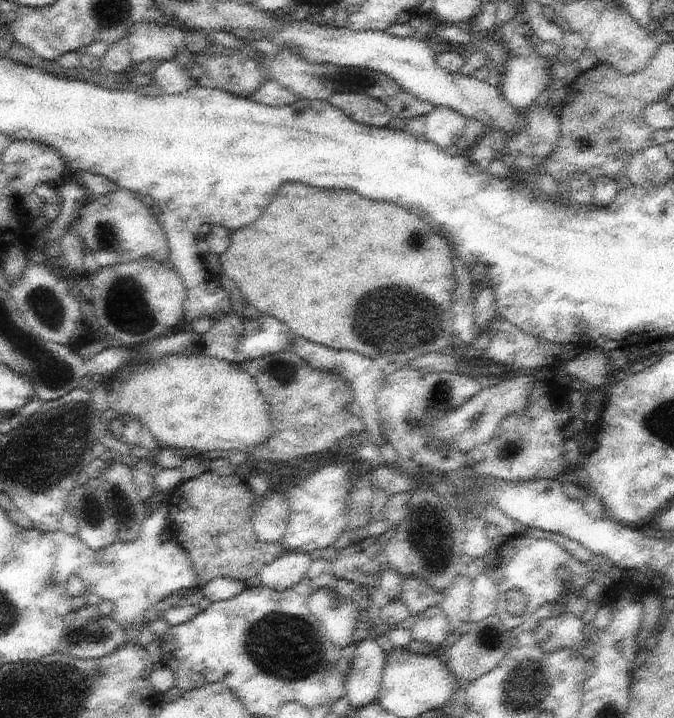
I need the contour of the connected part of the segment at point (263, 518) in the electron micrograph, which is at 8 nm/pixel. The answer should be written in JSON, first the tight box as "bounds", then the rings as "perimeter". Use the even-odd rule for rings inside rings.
{"bounds":[252,490,290,543],"perimeter":[[[271,490],[260,502],[262,506],[252,522],[256,539],[262,543],[283,541],[290,515],[286,495]]]}

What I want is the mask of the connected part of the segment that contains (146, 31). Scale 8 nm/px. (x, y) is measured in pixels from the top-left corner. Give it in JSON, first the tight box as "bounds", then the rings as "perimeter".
{"bounds":[128,23,186,70],"perimeter":[[[139,23],[131,28],[128,40],[132,62],[130,70],[142,62],[170,61],[185,48],[186,30],[157,23]]]}

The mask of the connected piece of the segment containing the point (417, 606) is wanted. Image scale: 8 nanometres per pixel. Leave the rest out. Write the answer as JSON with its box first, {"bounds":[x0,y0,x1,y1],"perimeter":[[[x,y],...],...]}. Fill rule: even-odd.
{"bounds":[401,577,445,615],"perimeter":[[[407,577],[402,586],[401,602],[406,604],[412,615],[420,615],[429,607],[441,607],[445,598],[445,590],[436,591],[425,581]]]}

